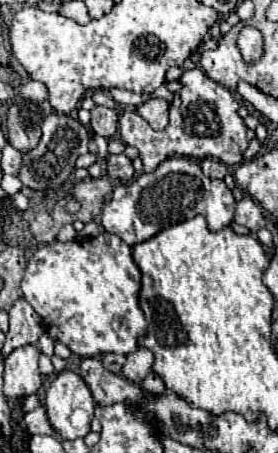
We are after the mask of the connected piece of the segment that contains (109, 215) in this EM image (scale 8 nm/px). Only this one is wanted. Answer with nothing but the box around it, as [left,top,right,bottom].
[102,158,236,246]

